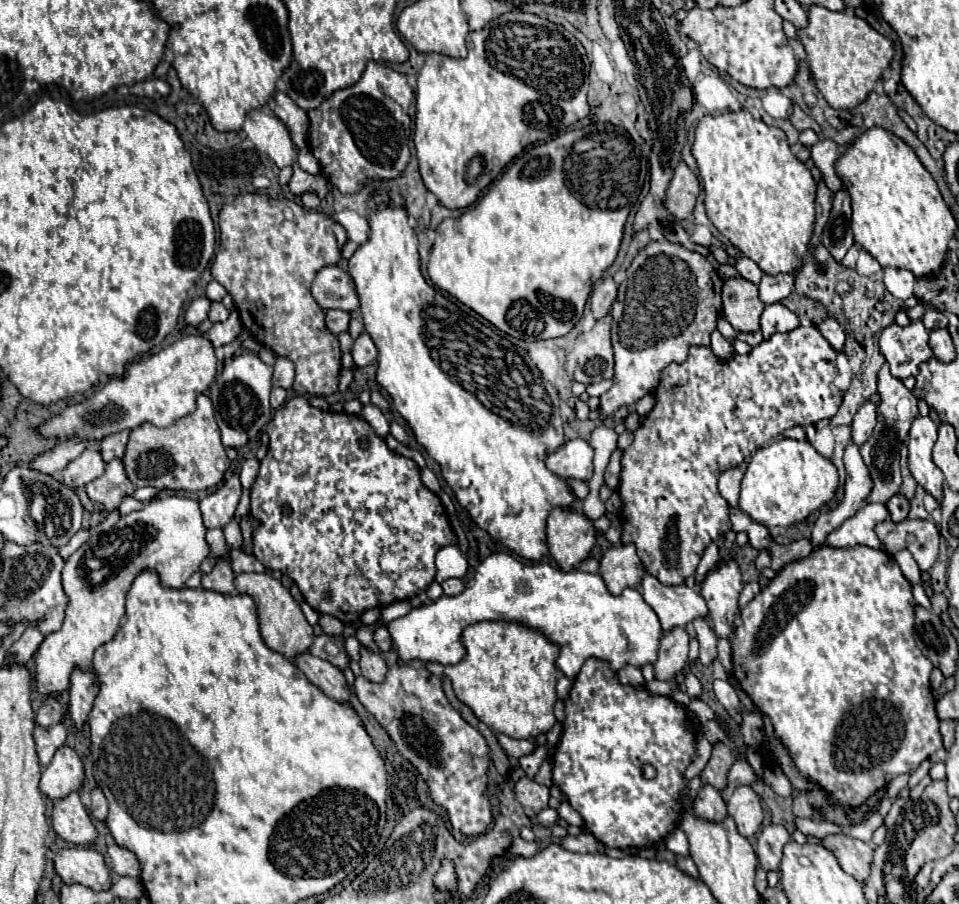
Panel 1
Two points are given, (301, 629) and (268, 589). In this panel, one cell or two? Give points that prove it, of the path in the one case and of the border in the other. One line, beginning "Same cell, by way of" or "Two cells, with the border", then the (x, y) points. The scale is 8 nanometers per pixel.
Same cell, by way of (287, 625)

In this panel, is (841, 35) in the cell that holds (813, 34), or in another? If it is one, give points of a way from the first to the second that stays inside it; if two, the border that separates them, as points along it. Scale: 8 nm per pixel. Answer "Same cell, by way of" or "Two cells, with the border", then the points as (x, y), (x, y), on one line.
Same cell, by way of (827, 29)

